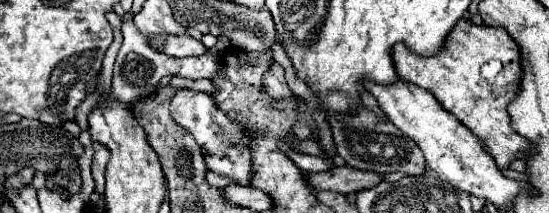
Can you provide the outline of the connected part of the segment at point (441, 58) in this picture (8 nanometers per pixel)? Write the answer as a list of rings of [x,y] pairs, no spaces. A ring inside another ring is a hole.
[[[459,19],[437,55],[417,55],[405,43],[397,43],[391,53],[397,75],[431,91],[445,111],[479,137],[485,151],[493,155],[501,169],[507,169],[519,151],[525,153],[529,149],[529,141],[511,129],[511,117],[507,113],[507,103],[517,93],[521,61],[519,47],[509,39],[505,29]]]

